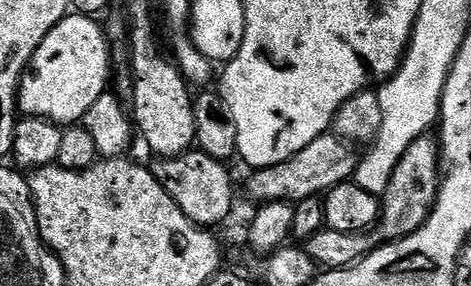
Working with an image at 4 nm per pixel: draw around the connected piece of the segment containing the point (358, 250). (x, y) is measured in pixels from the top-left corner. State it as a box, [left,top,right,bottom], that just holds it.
[302,135,441,270]

